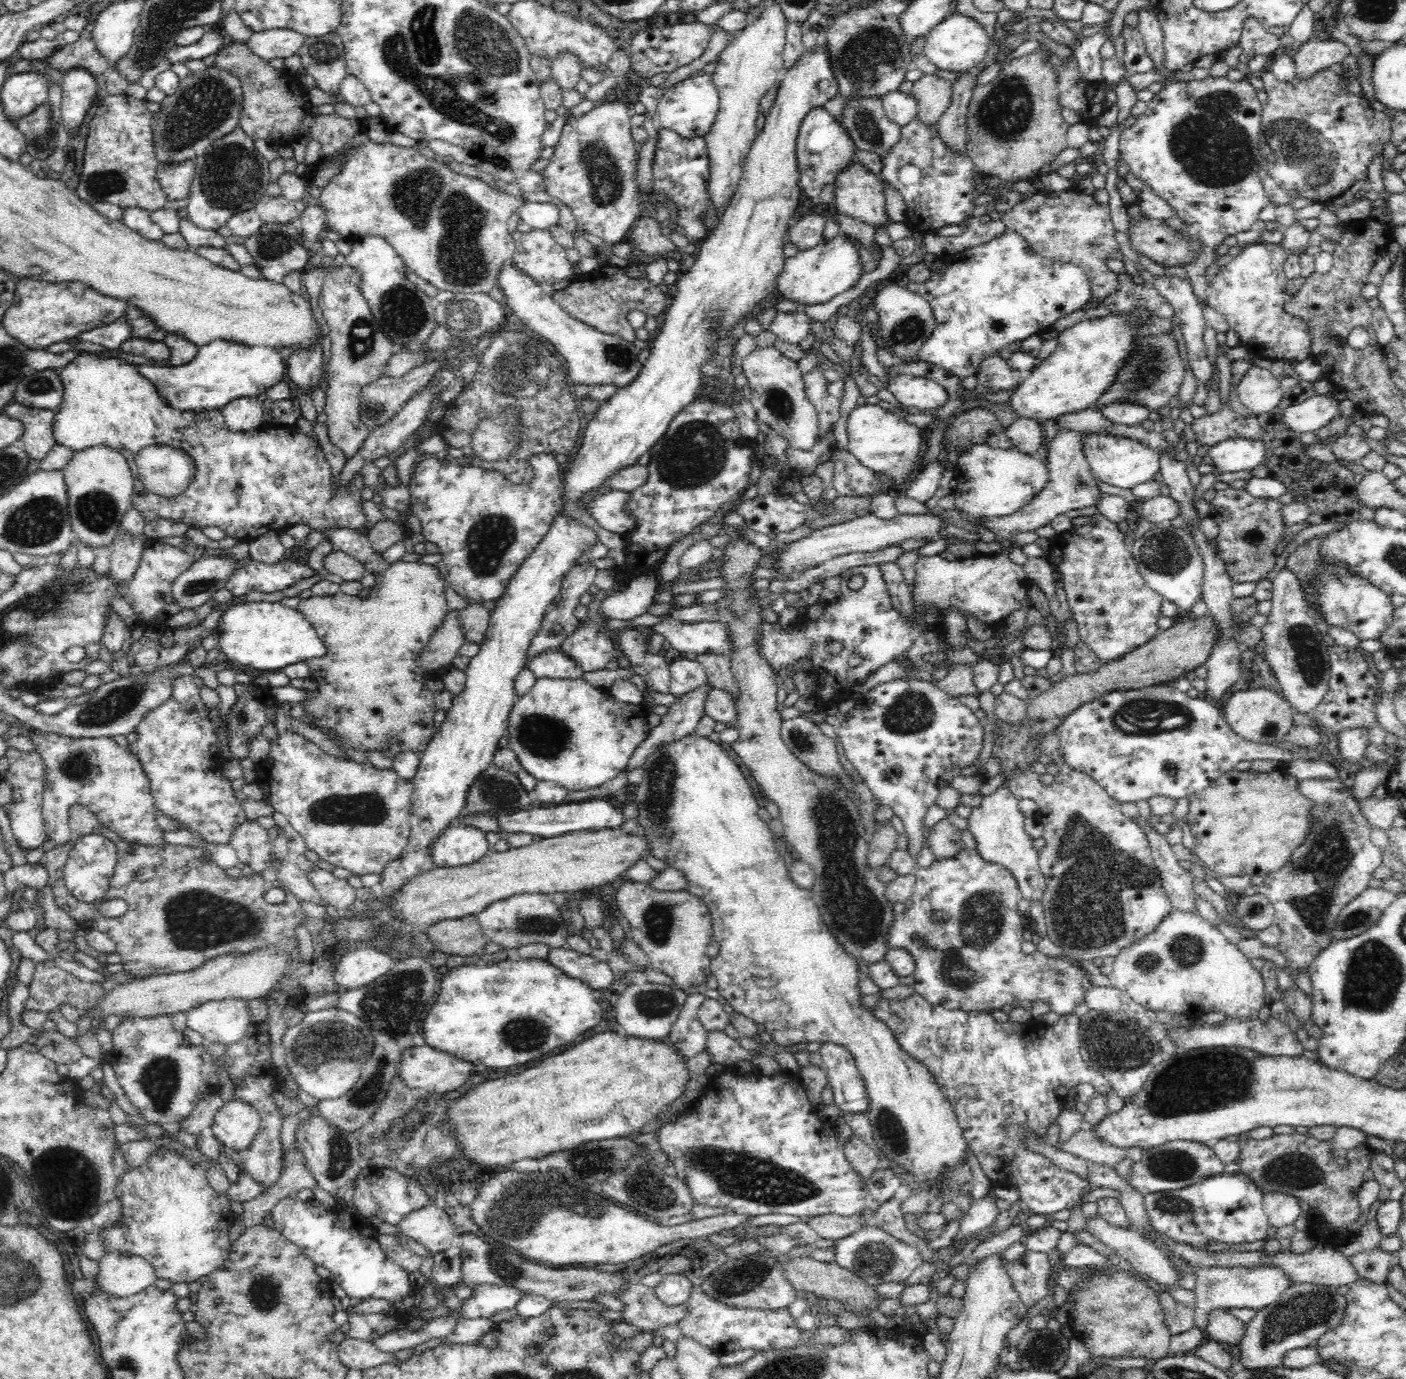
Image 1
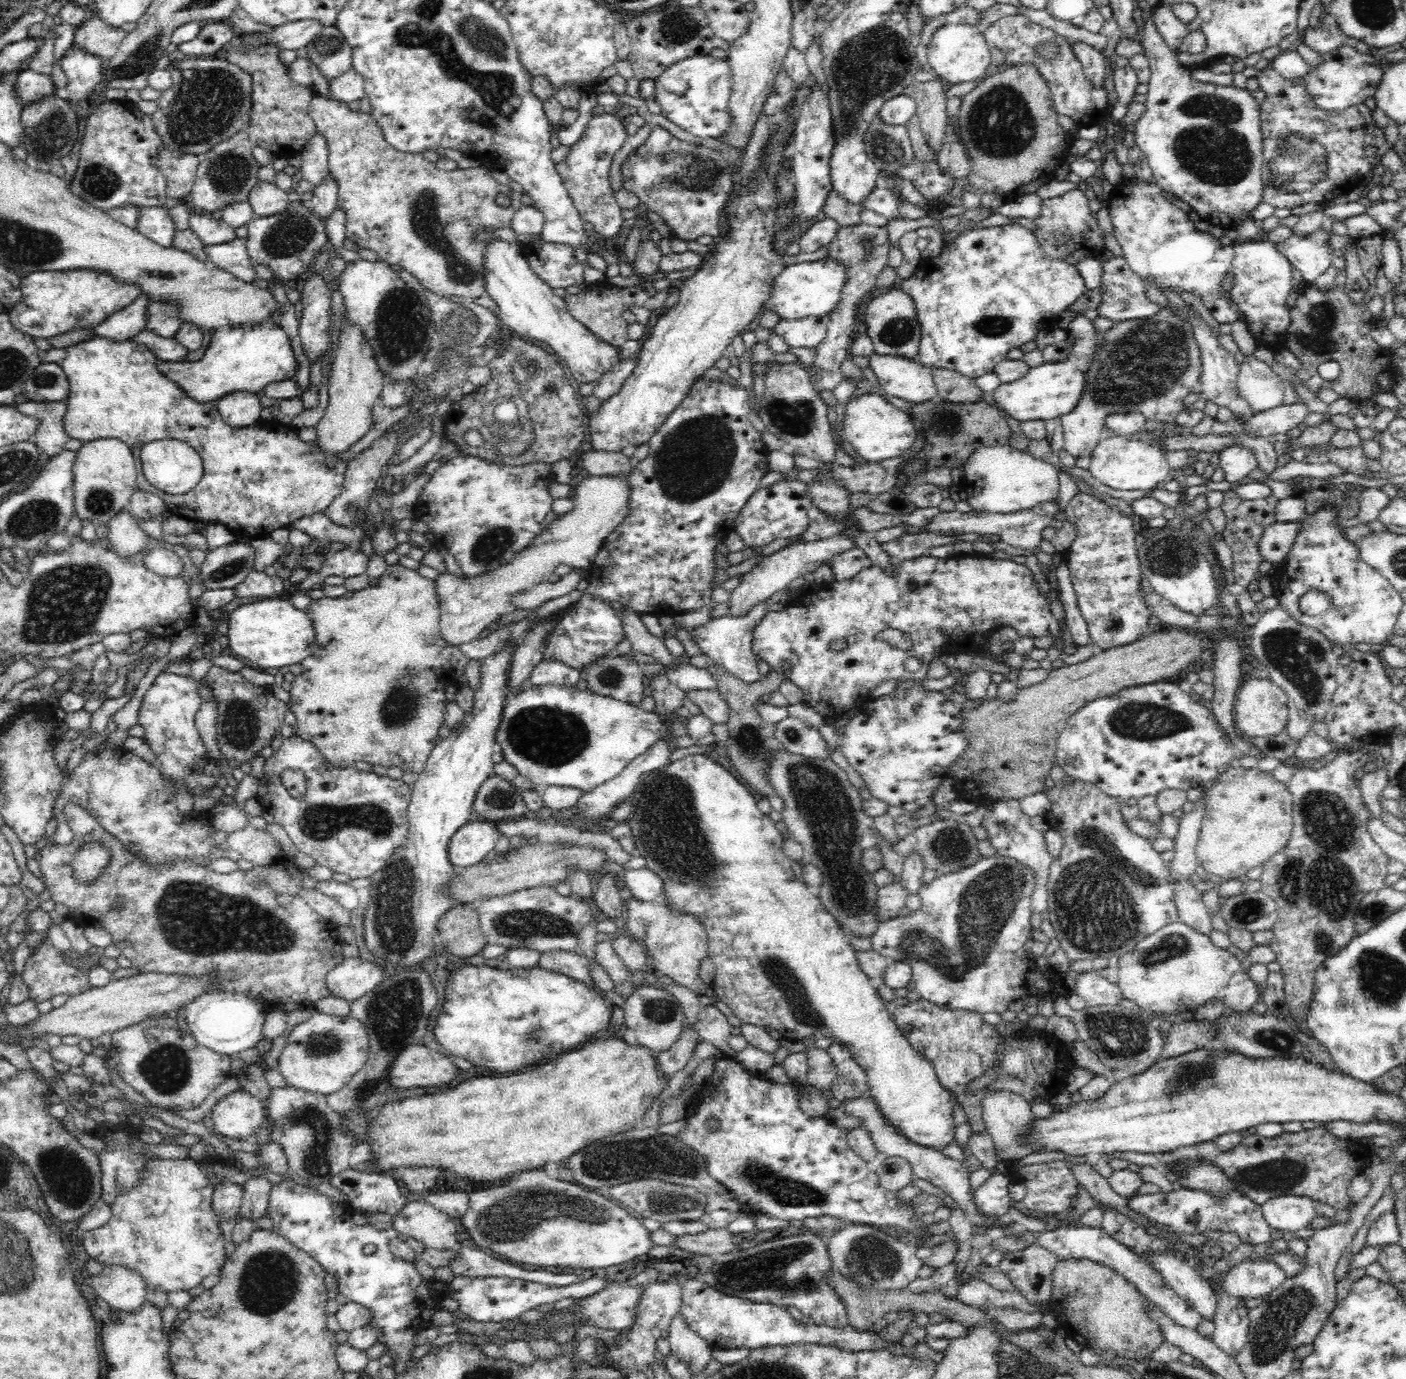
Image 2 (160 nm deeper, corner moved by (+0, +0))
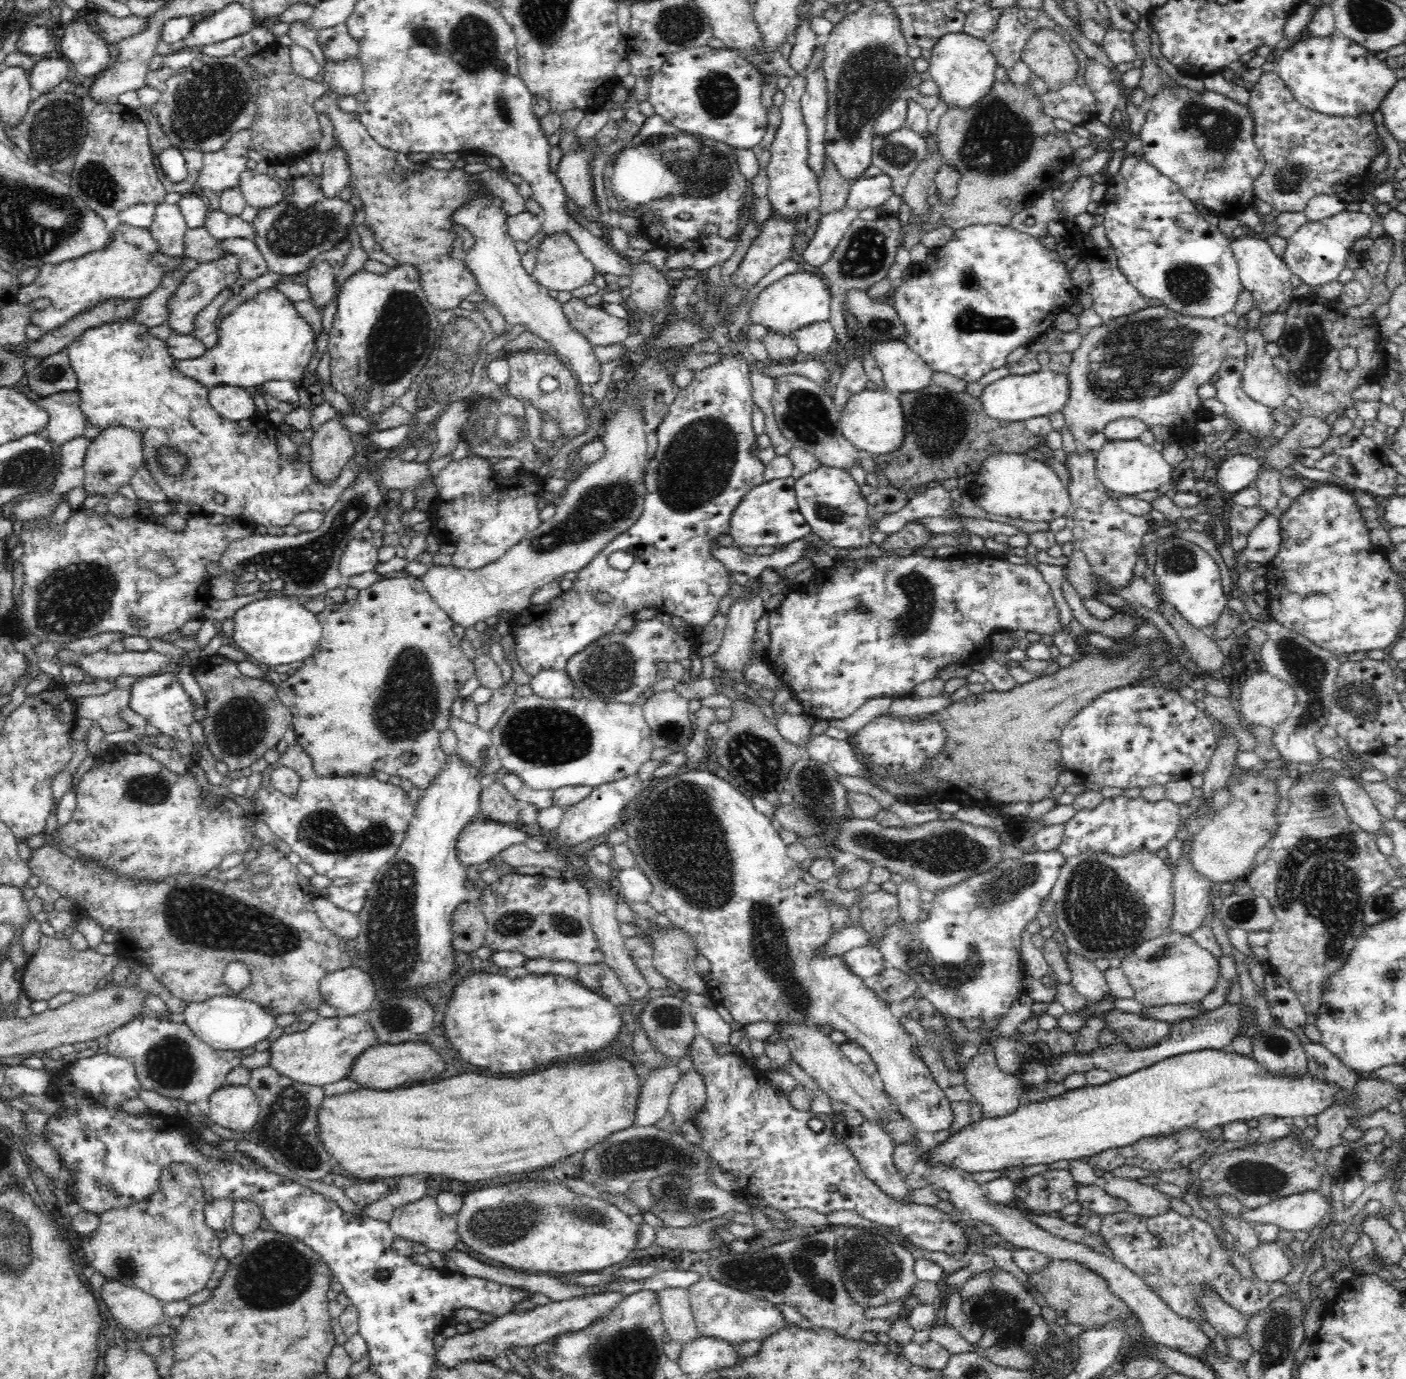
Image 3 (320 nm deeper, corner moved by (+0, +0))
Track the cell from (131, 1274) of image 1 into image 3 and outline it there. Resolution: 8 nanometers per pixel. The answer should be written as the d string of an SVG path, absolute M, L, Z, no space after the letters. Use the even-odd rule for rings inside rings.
M106 1280L100 1290L101 1296L110 1308L114 1325L120 1324L125 1330L142 1334L156 1324L166 1322L161 1301L139 1288L124 1286L115 1280Z

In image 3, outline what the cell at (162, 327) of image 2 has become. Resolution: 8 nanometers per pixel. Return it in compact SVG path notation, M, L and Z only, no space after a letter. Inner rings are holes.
M224 256L219 260L209 263L200 263L188 276L184 282L176 288L172 298L168 300L168 309L170 314L166 318L166 325L170 325L176 334L190 334L194 330L194 318L198 312L202 312L212 299L224 290L226 286L235 286L241 284L240 267L238 267L238 256Z

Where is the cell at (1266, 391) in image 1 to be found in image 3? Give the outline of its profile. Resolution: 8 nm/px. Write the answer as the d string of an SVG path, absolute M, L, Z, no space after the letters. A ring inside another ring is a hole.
M1259 327L1245 332L1246 366L1242 372L1241 388L1255 402L1272 408L1283 407L1290 396L1287 377L1274 366L1272 357L1264 349L1267 341Z

